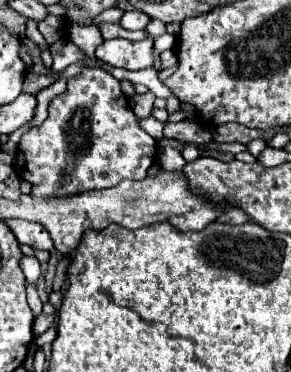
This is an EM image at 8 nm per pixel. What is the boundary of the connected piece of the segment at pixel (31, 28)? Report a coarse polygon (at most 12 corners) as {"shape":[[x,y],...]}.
{"shape":[[28,19],[26,37],[40,48],[48,47],[38,24]]}

